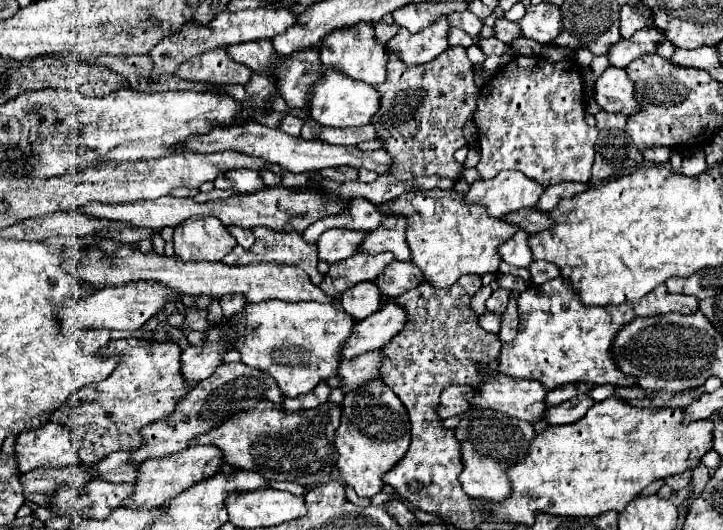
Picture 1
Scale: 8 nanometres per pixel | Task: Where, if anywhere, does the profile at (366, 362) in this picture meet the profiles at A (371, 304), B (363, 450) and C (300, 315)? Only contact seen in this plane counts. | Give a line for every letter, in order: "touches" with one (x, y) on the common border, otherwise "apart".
A: apart
B: touches (363, 384)
C: touches (337, 367)

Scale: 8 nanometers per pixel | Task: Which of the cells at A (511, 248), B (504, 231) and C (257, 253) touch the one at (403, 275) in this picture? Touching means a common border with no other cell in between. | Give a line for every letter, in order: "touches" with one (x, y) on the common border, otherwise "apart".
A: apart
B: touches (419, 269)
C: apart

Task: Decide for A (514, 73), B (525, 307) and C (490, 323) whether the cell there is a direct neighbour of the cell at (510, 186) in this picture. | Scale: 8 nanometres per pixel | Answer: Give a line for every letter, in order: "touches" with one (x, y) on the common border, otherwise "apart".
A: touches (520, 172)
B: apart
C: apart

